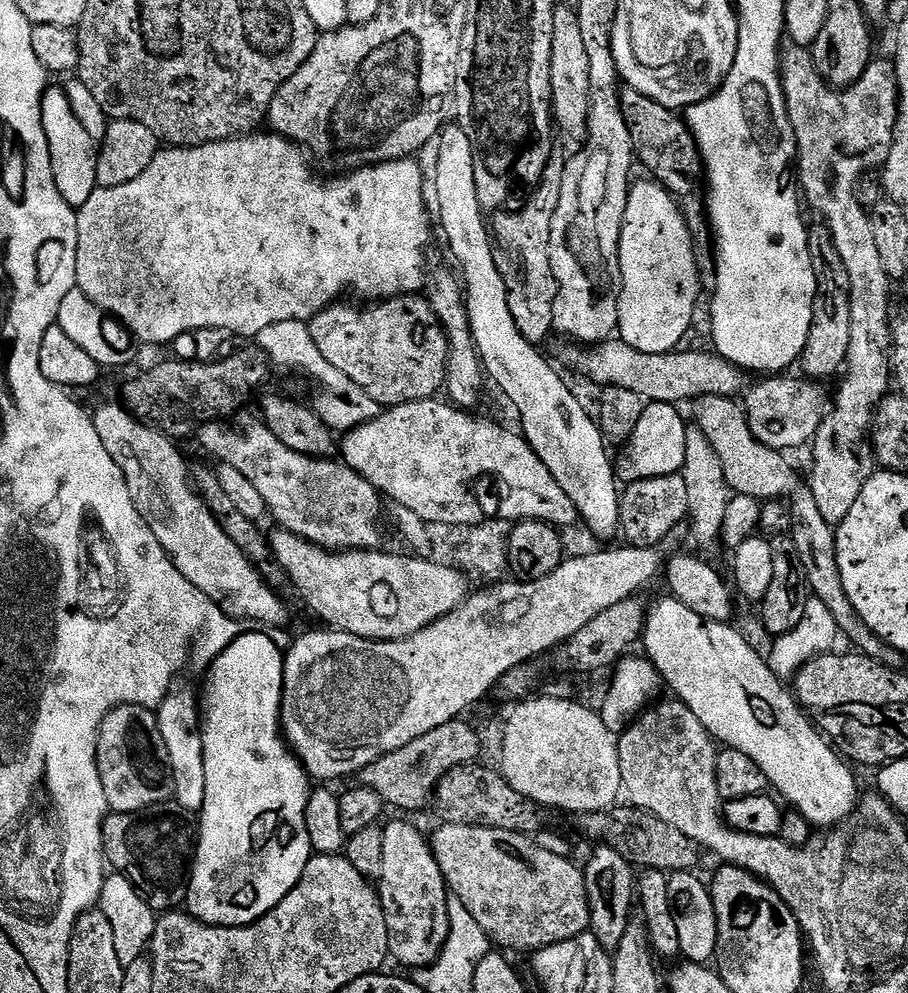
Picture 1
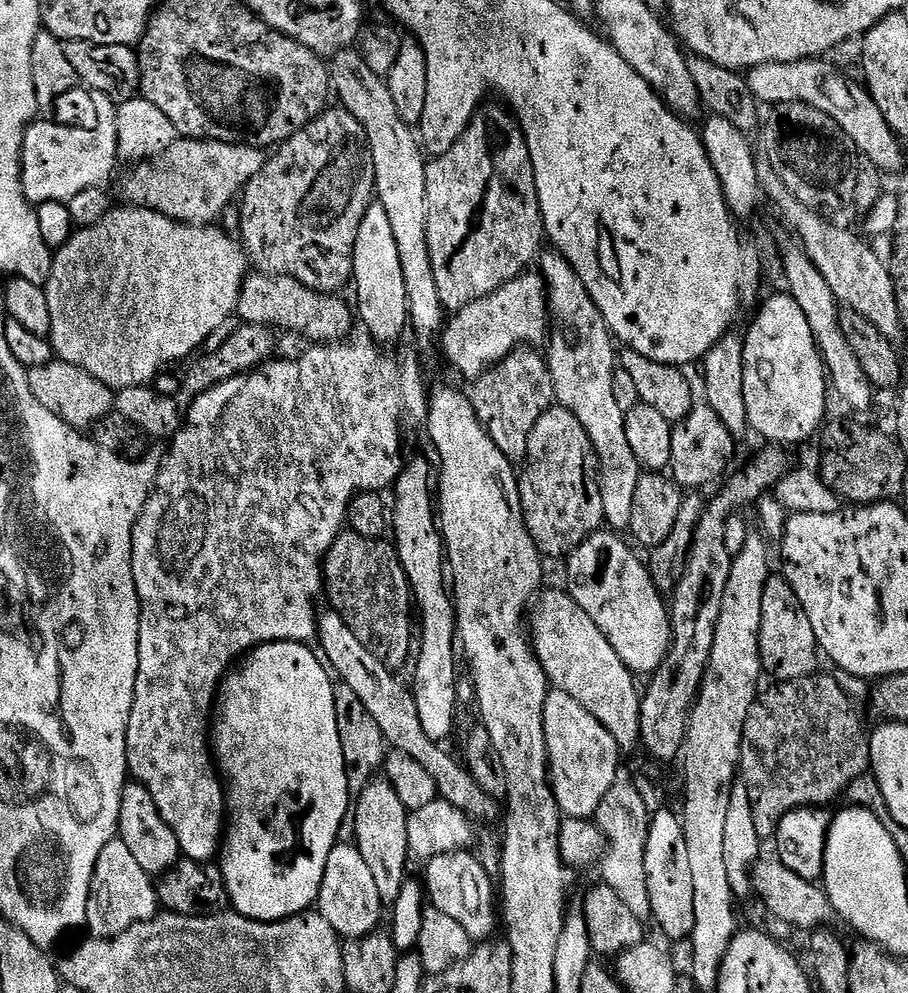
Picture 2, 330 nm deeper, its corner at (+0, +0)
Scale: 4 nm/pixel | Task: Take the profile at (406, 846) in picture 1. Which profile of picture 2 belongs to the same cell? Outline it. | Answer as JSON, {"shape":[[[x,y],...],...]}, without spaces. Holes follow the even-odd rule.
{"shape":[[[375,778],[362,790],[357,806],[356,849],[366,858],[366,866],[374,870],[374,883],[378,885],[380,903],[392,906],[402,894],[402,886],[408,871],[410,853],[407,842],[407,822],[410,809],[402,806],[402,798],[386,778]]]}

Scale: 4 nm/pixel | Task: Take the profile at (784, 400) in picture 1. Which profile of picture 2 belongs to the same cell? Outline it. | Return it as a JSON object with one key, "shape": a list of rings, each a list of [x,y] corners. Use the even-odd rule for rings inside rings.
{"shape":[[[707,402],[697,403],[692,413],[673,427],[671,479],[684,490],[700,490],[703,484],[719,481],[729,471],[728,463],[736,452],[736,444],[737,437],[732,435],[726,422],[718,418],[716,411]]]}

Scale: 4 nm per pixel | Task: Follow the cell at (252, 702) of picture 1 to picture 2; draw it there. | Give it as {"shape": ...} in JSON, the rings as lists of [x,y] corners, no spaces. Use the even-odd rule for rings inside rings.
{"shape":[[[276,640],[273,644],[262,644],[259,648],[251,649],[227,673],[226,679],[218,689],[219,700],[214,708],[214,723],[210,728],[210,748],[214,753],[215,763],[218,765],[218,772],[226,789],[226,831],[218,853],[218,867],[226,882],[231,907],[239,915],[251,920],[265,922],[287,920],[290,916],[299,916],[300,913],[309,911],[319,901],[322,878],[326,874],[326,858],[330,858],[330,850],[338,842],[338,830],[342,826],[350,803],[346,761],[343,758],[342,743],[338,736],[338,725],[335,722],[334,680],[325,661],[315,651],[312,653],[310,649],[308,644],[295,644],[289,640]]]}

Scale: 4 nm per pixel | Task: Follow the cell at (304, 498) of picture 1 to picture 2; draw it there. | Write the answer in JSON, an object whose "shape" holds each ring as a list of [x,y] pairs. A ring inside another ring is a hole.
{"shape":[[[351,530],[341,531],[324,559],[324,588],[326,600],[354,630],[358,642],[378,658],[387,668],[400,667],[414,652],[414,601],[407,574],[395,547],[387,539],[367,540]]]}

